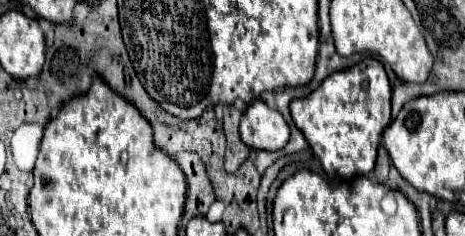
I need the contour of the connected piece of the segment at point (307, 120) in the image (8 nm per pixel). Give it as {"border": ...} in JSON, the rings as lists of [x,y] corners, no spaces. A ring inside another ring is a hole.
{"border":[[[364,59],[362,63],[358,63],[350,69],[328,75],[328,79],[324,79],[324,83],[312,95],[292,101],[290,113],[292,113],[292,119],[296,121],[298,129],[304,133],[306,141],[310,143],[314,155],[320,159],[322,167],[328,173],[332,171],[344,179],[370,175],[376,165],[378,137],[390,123],[390,83],[388,83],[384,65],[378,59]]]}

